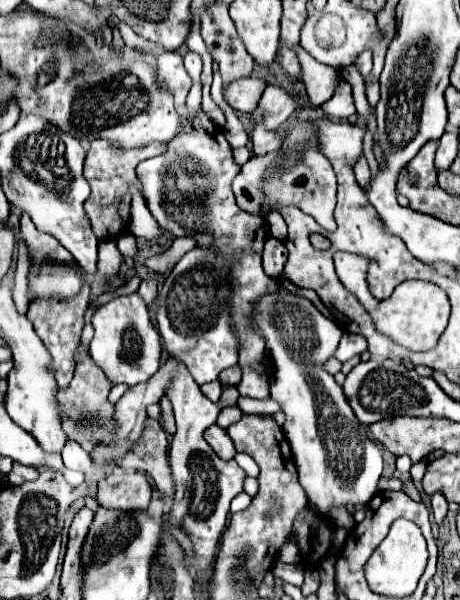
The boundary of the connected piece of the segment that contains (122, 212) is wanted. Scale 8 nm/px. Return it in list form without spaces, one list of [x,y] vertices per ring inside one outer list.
[[[97,139],[91,143],[91,149],[85,157],[85,169],[83,169],[83,177],[91,185],[91,195],[85,201],[85,213],[91,221],[91,227],[93,227],[93,233],[97,235],[97,239],[113,239],[125,231],[125,227],[129,225],[129,219],[131,219],[129,187],[133,185],[133,187],[141,189],[141,185],[135,177],[135,167],[143,159],[149,159],[149,157],[155,157],[161,153],[165,153],[165,143],[159,143],[159,141],[153,141],[153,145],[145,145],[145,147],[137,147],[137,149],[113,149],[113,145],[109,145],[109,141],[105,141],[105,139]]]

